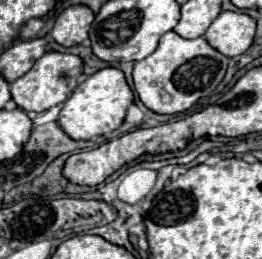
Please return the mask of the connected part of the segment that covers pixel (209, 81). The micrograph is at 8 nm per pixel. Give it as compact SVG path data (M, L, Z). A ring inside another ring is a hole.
M167 32L161 36L153 54L141 62L135 62L133 86L149 110L169 116L183 114L193 104L197 104L197 100L209 96L221 84L227 72L227 62L229 58L211 48L205 38L185 40L175 32Z

